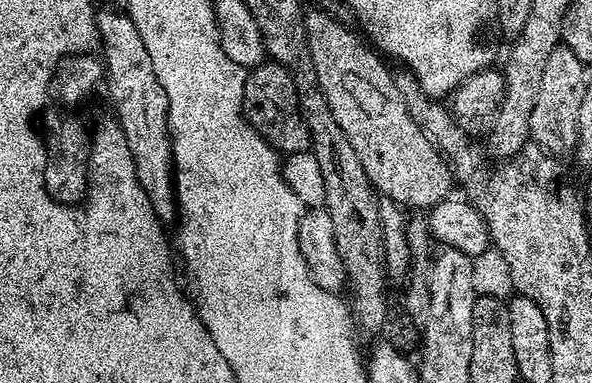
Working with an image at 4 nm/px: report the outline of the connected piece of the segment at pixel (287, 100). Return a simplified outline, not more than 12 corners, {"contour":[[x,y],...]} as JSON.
{"contour":[[266,60],[246,73],[241,112],[282,155],[313,137],[293,74]]}

